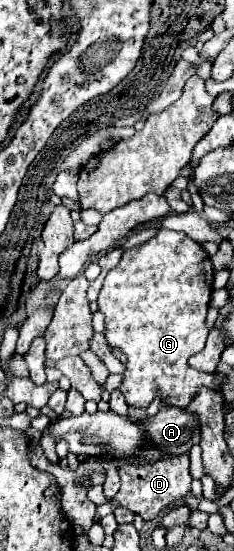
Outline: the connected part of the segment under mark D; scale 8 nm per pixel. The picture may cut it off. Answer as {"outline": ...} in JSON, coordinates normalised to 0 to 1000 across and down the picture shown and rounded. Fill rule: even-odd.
{"outline":[[[803,822],[709,829],[709,833],[658,837],[658,840],[624,840],[624,844],[530,844],[504,855],[513,855],[521,884],[496,895],[479,913],[415,918],[415,931],[479,931],[479,924],[491,924],[496,917],[521,917],[521,920],[556,924],[564,931],[590,931],[615,946],[632,946],[632,942],[658,942],[692,924],[709,924],[744,909],[778,906],[812,891],[812,877],[821,877]]]}

